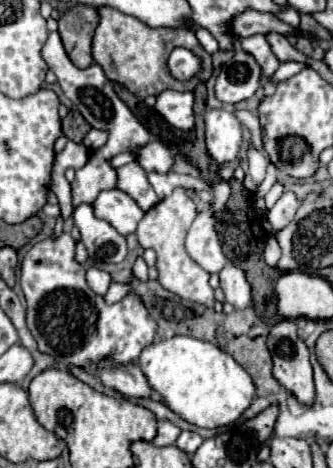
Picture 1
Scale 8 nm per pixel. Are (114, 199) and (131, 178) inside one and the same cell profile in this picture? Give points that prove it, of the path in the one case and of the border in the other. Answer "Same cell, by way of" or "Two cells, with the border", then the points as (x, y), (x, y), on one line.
Two cells, with the border (116, 187), (129, 194), (146, 213)

